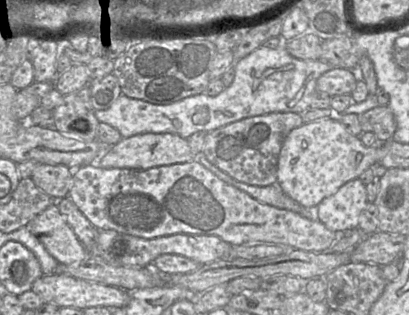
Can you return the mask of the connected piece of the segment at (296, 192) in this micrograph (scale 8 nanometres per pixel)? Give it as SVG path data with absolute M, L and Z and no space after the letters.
M323 118L304 123L293 129L282 145L277 165L277 184L300 205L316 208L323 199L378 163L380 148L381 144L365 146L339 120Z

